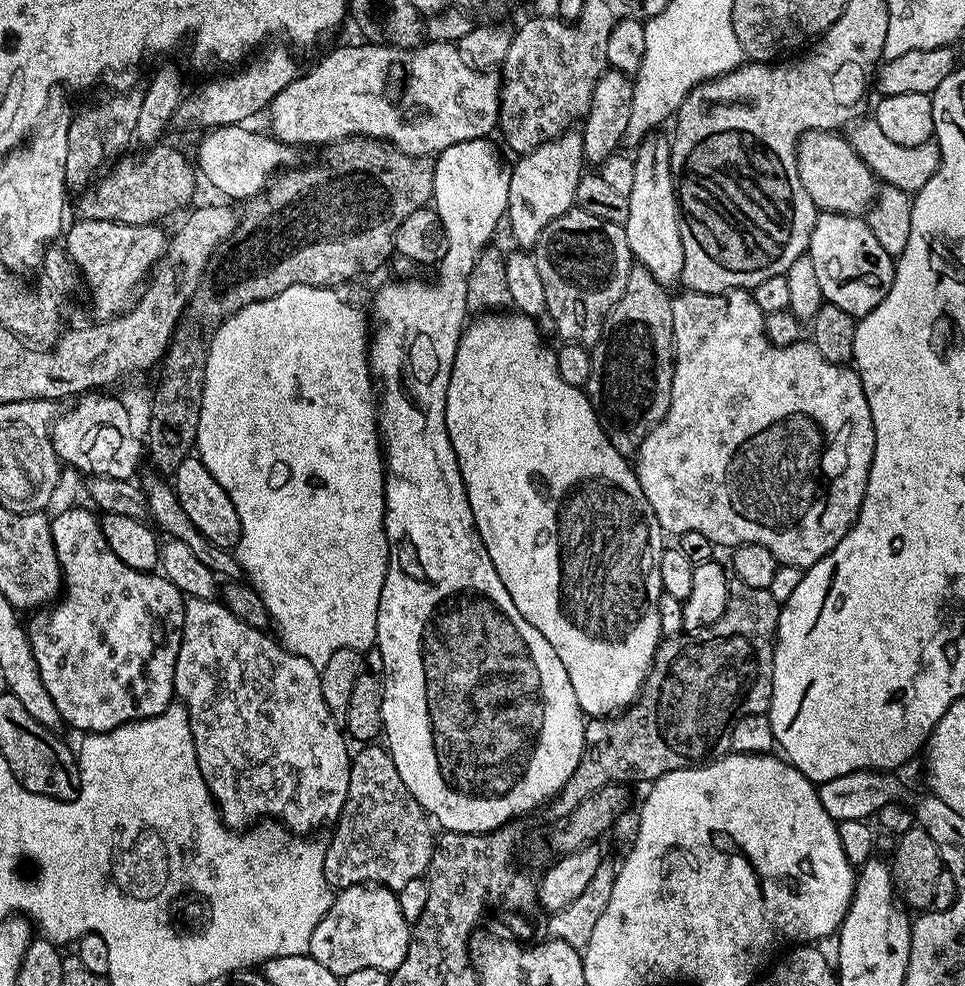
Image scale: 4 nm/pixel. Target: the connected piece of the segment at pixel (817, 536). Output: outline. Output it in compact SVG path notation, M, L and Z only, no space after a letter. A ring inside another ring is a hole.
M732 288L732 289L730 289L730 290L729 290L729 291L728 291L728 292L719 292L719 293L718 293L718 294L706 294L706 293L705 293L705 292L694 292L694 291L691 291L691 290L684 290L684 291L681 291L681 293L682 293L682 294L681 294L681 296L678 296L678 294L676 294L676 295L673 295L673 296L672 296L672 338L673 338L673 341L674 341L674 363L673 363L673 366L672 366L672 389L671 389L671 390L670 390L670 410L669 410L669 411L668 411L668 413L667 413L667 414L666 414L666 418L665 418L665 419L664 419L664 421L663 421L663 422L661 422L661 423L660 423L660 425L659 425L659 426L658 426L658 427L656 427L656 428L655 428L655 429L654 429L654 430L653 430L653 431L652 431L652 432L651 432L651 434L649 434L649 435L648 435L648 436L647 436L647 437L646 437L646 438L645 438L645 439L644 439L644 441L643 441L643 442L642 442L642 446L641 446L641 447L640 447L640 448L639 448L639 450L637 450L637 452L636 452L636 455L635 455L635 457L634 457L634 474L635 474L635 476L636 476L636 477L637 477L637 478L638 478L638 482L639 482L639 483L640 483L640 485L641 485L641 486L642 486L642 494L646 494L646 502L650 502L650 506L651 506L651 507L652 507L652 509L653 509L653 510L654 510L654 514L655 514L655 515L656 515L656 517L657 517L657 518L658 518L658 522L659 522L659 523L660 523L660 524L661 524L661 526L662 526L662 527L663 527L663 528L664 528L664 531L665 531L665 533L668 533L668 534L671 534L671 535L672 535L672 532L673 532L673 537L676 537L676 538L678 538L678 537L680 537L680 535L681 535L681 534L682 534L682 533L683 533L683 532L697 532L697 533L698 533L698 534L706 534L706 538L710 538L710 542L711 542L711 543L712 543L712 544L713 544L713 546L719 546L719 547L720 547L720 544L721 544L721 546L722 546L722 547L724 547L724 548L725 548L725 550L731 550L731 549L734 549L734 548L737 548L737 546L739 546L739 545L740 545L740 544L757 544L757 545L758 545L758 546L766 546L766 550L770 550L770 554L774 554L774 558L775 558L775 559L776 559L776 561L777 561L777 562L779 562L779 563L780 563L780 564L781 564L781 565L788 565L788 566L790 566L790 567L796 567L796 568L801 568L801 569L803 569L803 570L807 570L807 569L810 569L810 568L813 568L813 567L814 567L814 565L815 565L815 564L817 564L817 563L818 563L818 562L819 562L819 560L821 560L821 559L822 559L822 558L826 558L826 554L830 554L830 550L834 550L834 546L838 546L838 542L842 542L842 538L843 538L843 537L844 537L844 535L846 535L846 534L847 534L847 533L848 533L848 530L849 530L849 528L851 528L851 527L852 527L852 524L853 524L853 523L854 523L854 521L856 521L856 516L857 516L857 514L859 514L859 512L860 512L860 507L861 507L861 506L862 506L862 498L863 498L863 497L864 497L864 495L865 495L865 494L866 494L866 482L867 482L867 481L868 481L868 475L869 475L869 474L870 474L870 466L871 466L871 465L872 465L872 459L873 459L873 458L874 458L874 442L875 442L875 441L876 441L876 431L875 431L875 430L874 430L874 422L873 422L873 421L872 421L872 415L871 415L871 414L870 414L870 406L869 406L869 405L868 405L868 399L867 399L867 398L866 398L866 394L865 394L865 393L864 393L864 387L863 387L863 386L862 386L862 382L861 382L861 381L860 381L860 374L859 374L859 372L857 372L857 371L855 371L855 370L853 370L853 369L852 369L852 368L851 368L851 367L848 367L848 366L841 366L841 365L838 365L838 364L831 364L831 363L830 363L830 362L826 362L826 358L822 358L822 354L818 354L818 350L817 350L817 349L816 349L816 346L815 346L815 344L813 344L813 343L811 343L811 342L797 342L797 343L794 343L794 344L791 344L791 345L790 345L790 346L786 346L786 347L785 347L785 348L779 348L779 346L777 346L777 344L772 344L772 343L771 343L771 342L769 342L769 341L768 341L768 336L767 336L767 335L766 335L766 334L765 334L765 332L764 332L764 317L765 317L765 315L766 315L766 313L764 313L764 311L762 311L762 309L761 309L761 308L759 308L759 307L758 307L758 305L757 305L757 304L756 304L756 303L755 303L755 302L754 302L754 298L753 298L753 297L752 297L752 293L751 293L751 291L748 291L748 290L745 290L745 289L743 289L743 288Z

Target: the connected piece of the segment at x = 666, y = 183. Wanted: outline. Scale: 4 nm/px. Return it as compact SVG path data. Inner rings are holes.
M648 138L635 149L634 190L628 195L630 214L623 230L632 251L633 261L650 270L658 283L672 286L684 269L684 247L680 233L680 207L677 204L676 181L672 175L672 149L669 141Z

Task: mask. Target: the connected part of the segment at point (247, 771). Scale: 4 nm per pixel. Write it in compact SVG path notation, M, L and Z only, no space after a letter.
M189 599L184 606L184 629L180 635L180 649L174 666L174 686L176 687L174 696L179 703L183 704L188 715L190 734L194 738L194 750L198 758L198 770L210 790L212 800L220 809L223 827L247 830L257 822L268 821L283 824L293 834L312 834L315 833L312 832L315 828L320 828L323 824L331 825L340 817L340 811L348 797L350 770L352 769L352 756L350 751L348 752L349 741L346 739L337 717L332 715L330 706L326 706L326 698L322 698L320 669L315 668L306 658L289 652L271 635L268 637L268 634L267 631L259 628L246 626L246 622L242 622L234 614L230 614L228 607L219 599Z

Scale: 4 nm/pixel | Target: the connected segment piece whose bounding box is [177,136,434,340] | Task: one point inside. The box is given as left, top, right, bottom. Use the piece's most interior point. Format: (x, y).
(364, 189)

